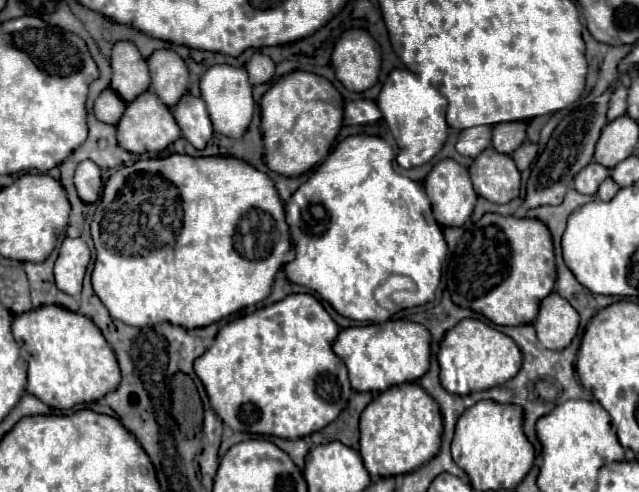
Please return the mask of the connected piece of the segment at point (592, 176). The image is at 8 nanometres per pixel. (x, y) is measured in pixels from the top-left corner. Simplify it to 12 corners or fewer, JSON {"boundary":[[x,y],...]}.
{"boundary":[[591,162],[575,176],[581,194],[595,196],[597,186],[609,176],[609,170]]}

